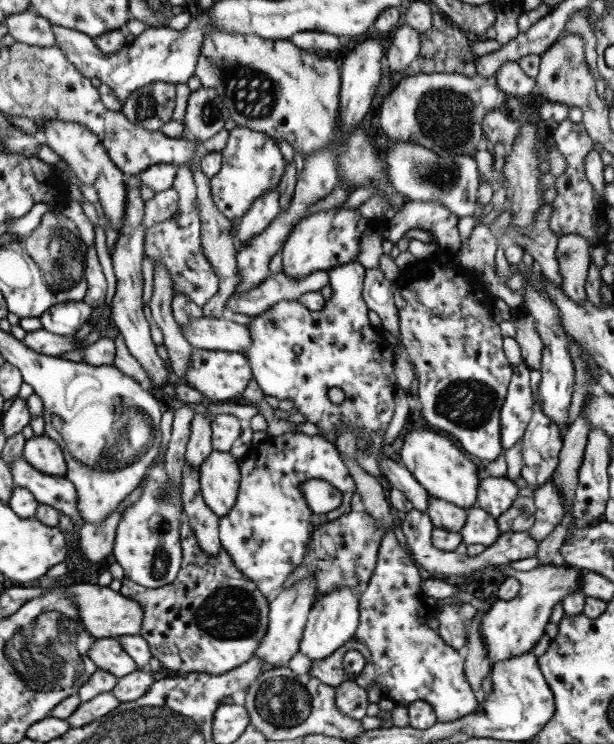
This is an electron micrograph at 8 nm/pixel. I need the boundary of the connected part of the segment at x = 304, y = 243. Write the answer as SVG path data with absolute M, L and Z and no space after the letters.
M335 207L318 211L299 219L298 223L287 234L281 248L282 273L291 278L303 278L316 270L327 270L331 267L355 262L359 256L359 236L368 226L381 229L383 222L368 221L353 209Z

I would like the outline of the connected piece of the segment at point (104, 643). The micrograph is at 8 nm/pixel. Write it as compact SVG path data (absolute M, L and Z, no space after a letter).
M116 638L95 639L86 655L99 670L108 672L117 678L137 670L135 662L121 648Z

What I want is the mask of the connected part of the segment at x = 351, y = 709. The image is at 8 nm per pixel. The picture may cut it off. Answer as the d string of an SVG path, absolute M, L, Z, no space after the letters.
M340 682L335 687L335 706L353 720L361 721L365 716L365 708L369 704L366 690L357 683Z

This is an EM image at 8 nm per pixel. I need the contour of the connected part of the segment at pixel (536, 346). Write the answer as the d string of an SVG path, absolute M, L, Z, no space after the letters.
M523 307L511 310L510 316L522 361L533 370L540 370L540 358L544 347L539 333L535 330L534 318Z

